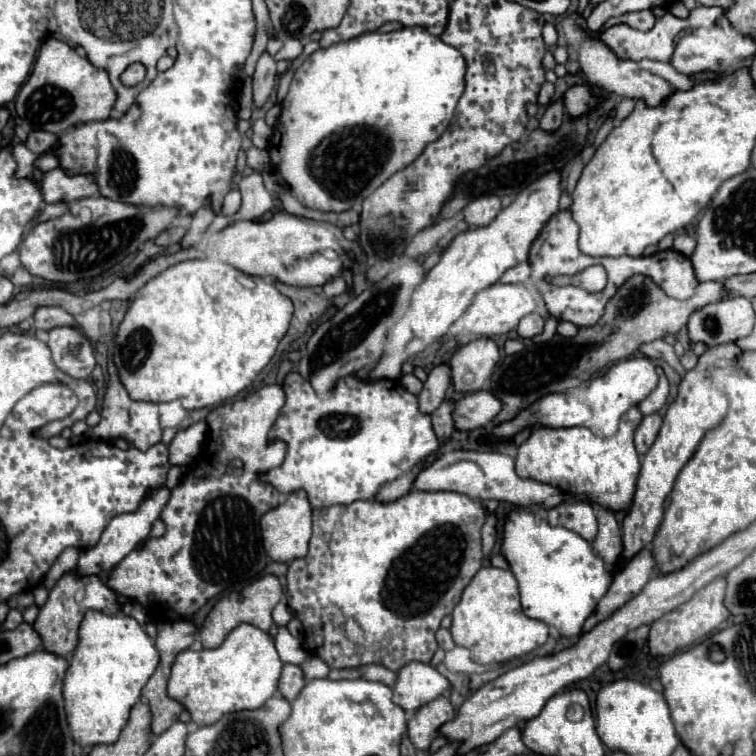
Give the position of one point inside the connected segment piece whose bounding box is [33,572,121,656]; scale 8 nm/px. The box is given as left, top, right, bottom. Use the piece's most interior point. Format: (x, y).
(58, 620)

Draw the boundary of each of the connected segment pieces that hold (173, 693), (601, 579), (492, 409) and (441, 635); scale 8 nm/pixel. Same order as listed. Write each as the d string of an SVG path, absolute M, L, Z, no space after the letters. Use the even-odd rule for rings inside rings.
M239 624L219 648L181 652L171 668L167 696L183 704L191 714L191 722L209 726L229 712L261 708L277 692L281 668L283 662L279 660L273 638L251 624Z
M527 510L507 512L501 556L507 560L519 584L525 616L555 626L559 634L567 638L577 638L581 634L585 618L595 610L595 604L607 592L613 578L587 540L567 528L555 528Z
M481 390L481 392L465 394L461 400L455 402L453 408L455 428L461 432L469 432L479 426L485 426L497 416L499 410L501 410L501 402L495 398L493 392Z
M439 628L439 630L437 630L437 642L439 642L439 646L441 646L443 650L453 650L453 648L455 648L455 642L453 642L451 632L449 632L447 628Z

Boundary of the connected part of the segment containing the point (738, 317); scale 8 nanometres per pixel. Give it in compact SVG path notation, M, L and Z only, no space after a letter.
M743 296L725 298L695 310L687 322L687 334L693 344L727 344L745 338L753 330L753 308Z

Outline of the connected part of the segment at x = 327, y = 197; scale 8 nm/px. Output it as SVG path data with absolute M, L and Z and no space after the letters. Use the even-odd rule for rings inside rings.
M421 26L401 28L401 30L395 30L389 34L367 32L367 34L361 34L357 38L337 42L337 44L327 46L327 48L319 48L309 58L305 58L305 62L295 70L291 88L283 100L281 116L273 128L273 136L271 136L271 144L269 144L269 152L273 154L271 164L275 166L277 174L283 178L287 188L293 192L293 196L303 206L307 206L311 210L321 210L321 212L345 212L345 210L357 208L375 188L379 188L389 176L393 176L395 172L399 172L407 164L411 164L425 150L427 144L435 142L447 130L447 126L451 124L451 118L455 114L455 106L457 106L457 102L465 90L463 76L465 76L465 60L463 60L461 52L455 50L453 46L445 44L441 38L429 34ZM343 132L351 132L351 148L347 148L347 136L343 136Z

